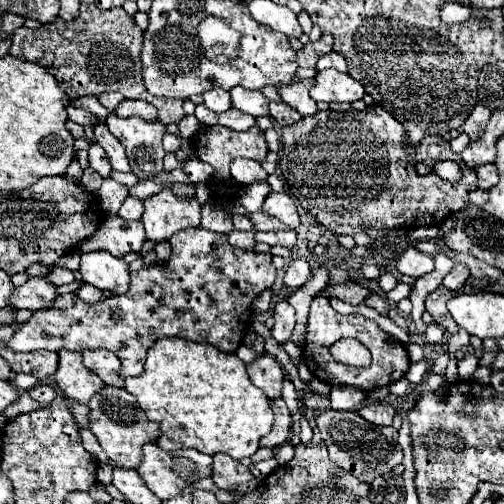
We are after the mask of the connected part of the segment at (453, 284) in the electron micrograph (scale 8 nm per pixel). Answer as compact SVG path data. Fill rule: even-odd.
M457 263L457 265L453 265L453 269L449 271L449 275L443 279L443 285L445 285L447 289L459 291L459 289L463 287L463 283L467 281L467 277L469 277L469 269L465 269L465 265Z

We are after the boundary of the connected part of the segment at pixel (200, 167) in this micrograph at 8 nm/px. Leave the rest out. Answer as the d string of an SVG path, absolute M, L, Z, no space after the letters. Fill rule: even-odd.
M197 157L187 159L187 161L185 161L185 165L183 165L183 171L189 175L189 179L191 179L193 183L201 183L201 181L203 181L203 183L207 183L207 181L211 179L211 175L215 173L211 165L203 163L203 161L201 161L201 159L197 159Z

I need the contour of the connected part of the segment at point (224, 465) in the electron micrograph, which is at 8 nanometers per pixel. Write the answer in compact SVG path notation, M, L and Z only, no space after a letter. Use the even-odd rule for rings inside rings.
M223 453L213 455L213 473L211 473L211 477L213 477L215 485L219 489L225 489L225 491L233 491L235 485L253 479L251 471L243 463L235 461L235 459L231 459L229 455L223 455Z

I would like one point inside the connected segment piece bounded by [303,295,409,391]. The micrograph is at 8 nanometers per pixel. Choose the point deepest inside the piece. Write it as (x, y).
(390, 362)

